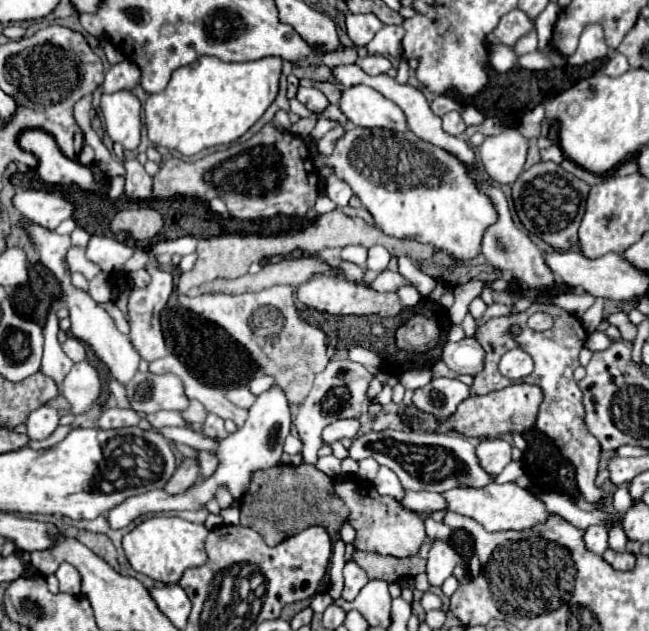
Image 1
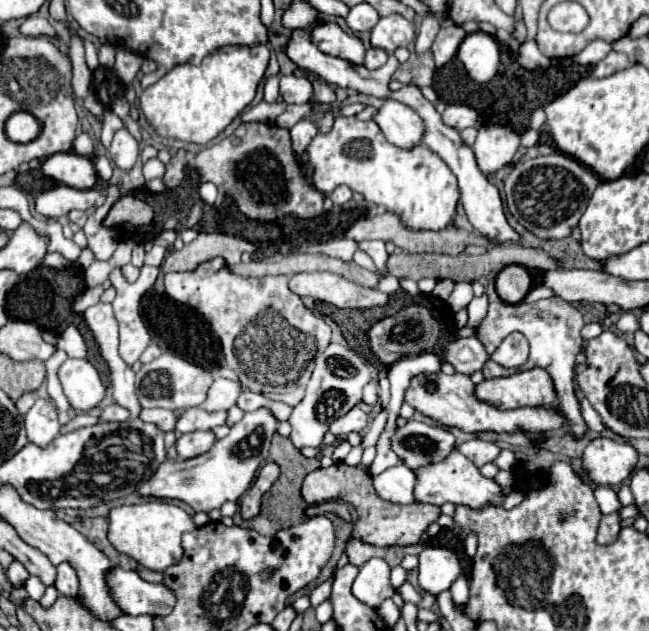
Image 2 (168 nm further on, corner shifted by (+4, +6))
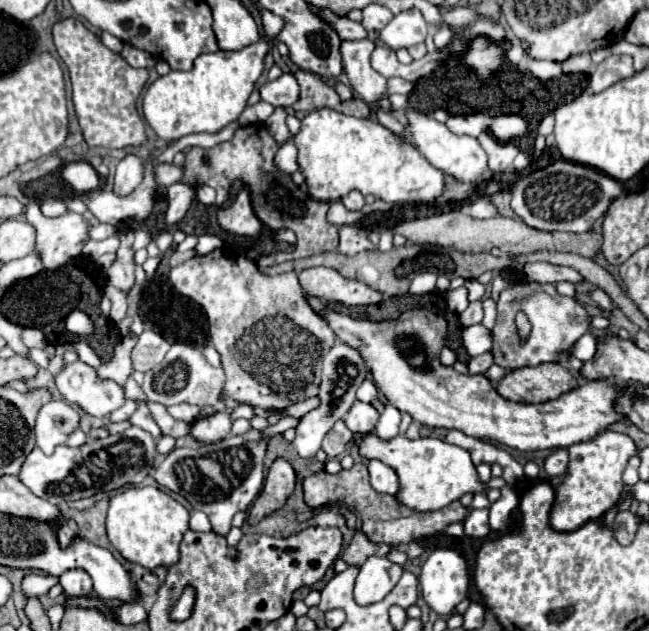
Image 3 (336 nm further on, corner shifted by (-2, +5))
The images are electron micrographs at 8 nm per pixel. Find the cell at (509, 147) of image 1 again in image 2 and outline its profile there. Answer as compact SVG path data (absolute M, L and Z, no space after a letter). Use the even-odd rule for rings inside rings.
M484 125L480 127L478 139L472 149L480 171L486 175L494 175L504 165L512 163L518 147L520 147L520 135L512 127Z

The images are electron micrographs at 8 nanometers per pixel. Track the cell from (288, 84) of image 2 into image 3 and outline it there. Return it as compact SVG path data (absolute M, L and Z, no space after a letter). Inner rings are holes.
M282 74L280 78L260 86L260 98L274 106L292 106L300 96L300 86L292 74Z

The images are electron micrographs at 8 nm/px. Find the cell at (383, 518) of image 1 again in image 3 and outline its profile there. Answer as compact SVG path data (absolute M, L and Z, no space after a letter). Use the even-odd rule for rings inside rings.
M354 464L350 470L342 470L338 474L328 474L322 470L318 474L308 476L304 480L304 502L310 508L322 508L332 502L354 508L362 518L362 532L372 542L384 542L388 546L398 546L424 536L434 536L452 522L464 522L464 518L470 514L470 508L464 508L460 500L454 500L452 504L434 512L416 512L416 510L404 508L402 504L396 502L396 496L380 494L370 486L366 464Z

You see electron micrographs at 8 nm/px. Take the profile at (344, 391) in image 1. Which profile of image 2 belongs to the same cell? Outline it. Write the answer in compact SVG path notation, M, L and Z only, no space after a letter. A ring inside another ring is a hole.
M328 345L322 355L314 359L314 371L306 385L306 395L300 405L294 407L288 423L292 425L290 441L294 447L320 447L322 439L330 427L330 423L342 415L346 415L352 407L362 401L362 389L366 383L372 381L370 365L364 357L344 345Z

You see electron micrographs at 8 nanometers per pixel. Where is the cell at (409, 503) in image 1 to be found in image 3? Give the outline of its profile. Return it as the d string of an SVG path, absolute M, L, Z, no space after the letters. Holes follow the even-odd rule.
M370 460L368 472L370 472L370 484L374 490L396 496L400 484L398 484L398 476L396 476L396 472L392 472L392 468L382 464L380 460Z

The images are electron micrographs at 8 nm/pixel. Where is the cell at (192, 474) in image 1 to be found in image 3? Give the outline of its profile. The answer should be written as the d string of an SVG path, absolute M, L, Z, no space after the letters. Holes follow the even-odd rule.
M216 412L208 418L202 418L202 420L196 420L192 424L192 430L190 434L196 438L196 440L202 440L202 442L216 442L216 440L222 440L230 434L230 428L232 428L232 418L230 418L230 412Z

